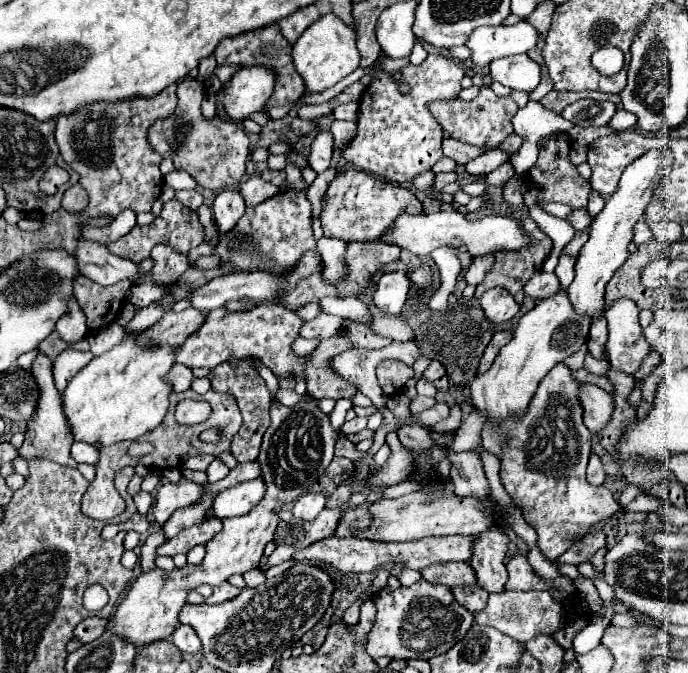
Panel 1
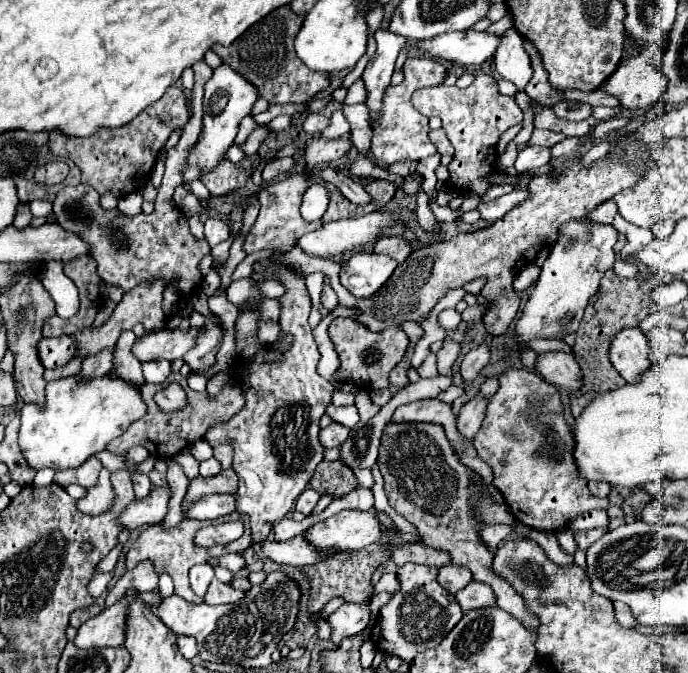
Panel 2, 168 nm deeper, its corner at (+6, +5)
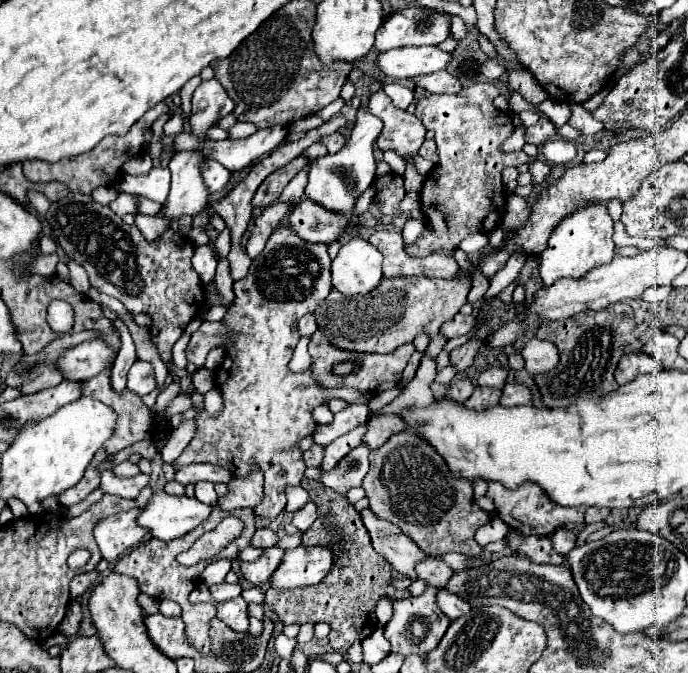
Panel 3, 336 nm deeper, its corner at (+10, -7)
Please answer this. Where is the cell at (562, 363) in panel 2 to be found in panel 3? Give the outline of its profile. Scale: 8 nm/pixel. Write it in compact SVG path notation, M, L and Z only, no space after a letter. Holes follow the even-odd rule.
M528 340L522 348L522 356L526 360L526 370L532 376L538 372L548 372L550 368L554 368L554 364L558 364L558 350L548 340Z

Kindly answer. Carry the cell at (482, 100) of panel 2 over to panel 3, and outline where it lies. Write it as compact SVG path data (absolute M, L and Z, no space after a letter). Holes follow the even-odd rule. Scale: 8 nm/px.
M474 84L462 88L458 94L428 94L416 104L416 116L426 130L434 130L438 162L428 172L420 190L426 230L414 244L404 246L410 256L428 256L432 252L454 256L458 244L468 234L490 234L502 222L506 206L502 170L506 166L520 166L537 160L537 156L529 156L523 150L511 153L500 150L502 142L514 132L514 124L506 112L498 112L492 106L494 96L498 94L494 84Z

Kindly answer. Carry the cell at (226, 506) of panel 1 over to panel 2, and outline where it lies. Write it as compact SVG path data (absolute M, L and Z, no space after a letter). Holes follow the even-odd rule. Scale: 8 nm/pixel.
M210 494L198 500L188 512L186 518L196 520L216 520L236 510L236 496L234 494Z

